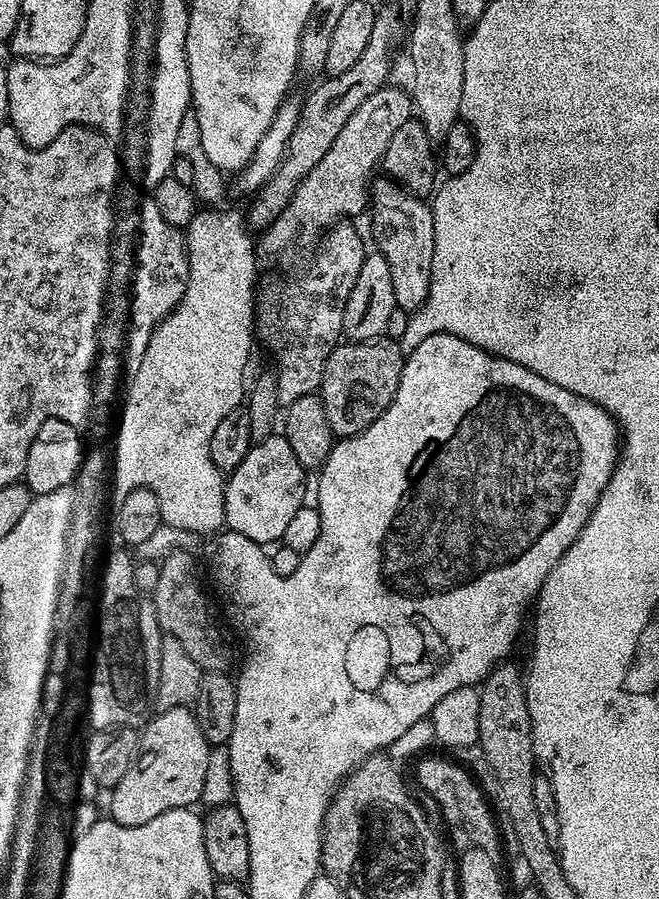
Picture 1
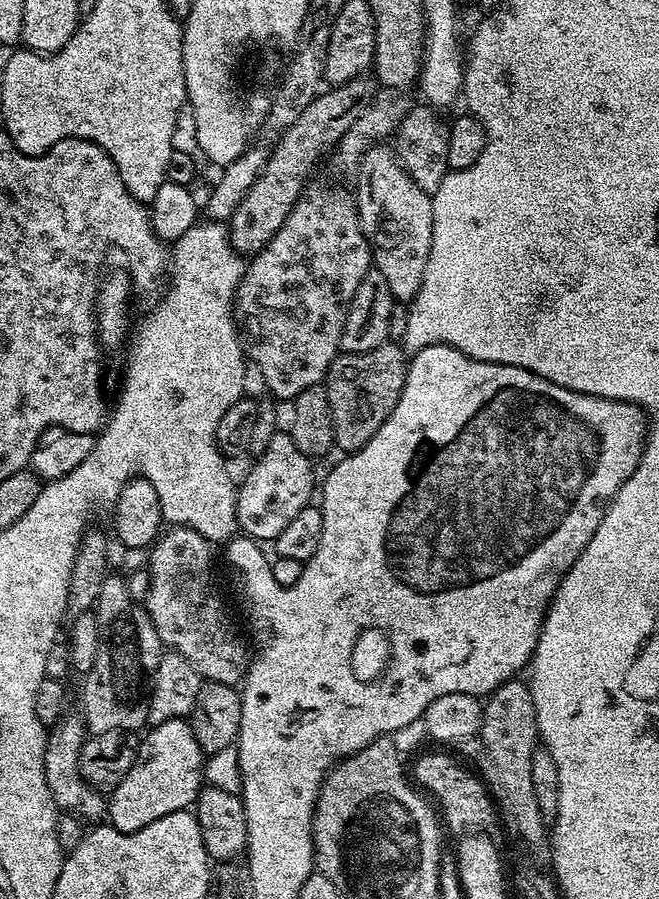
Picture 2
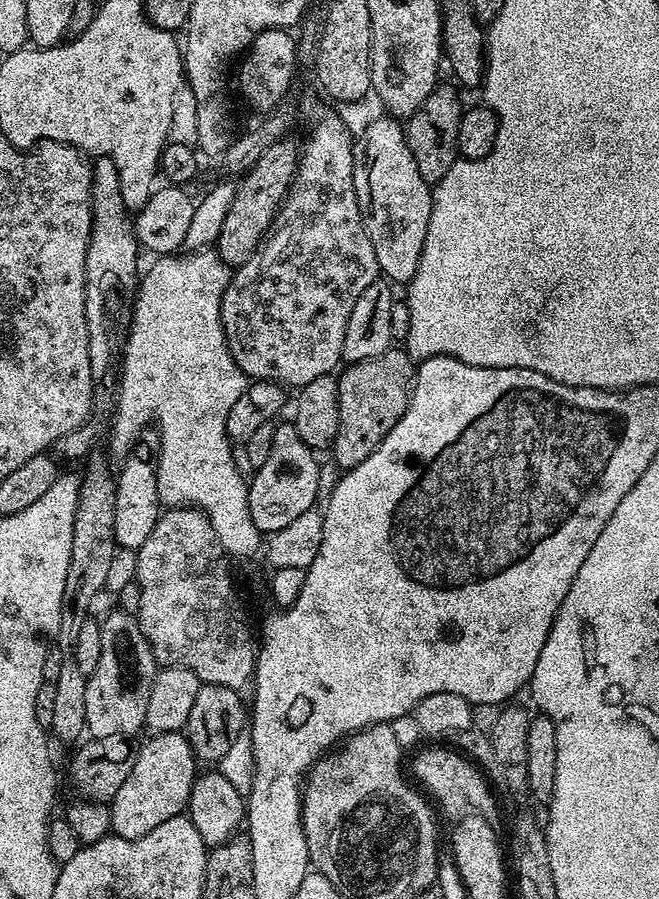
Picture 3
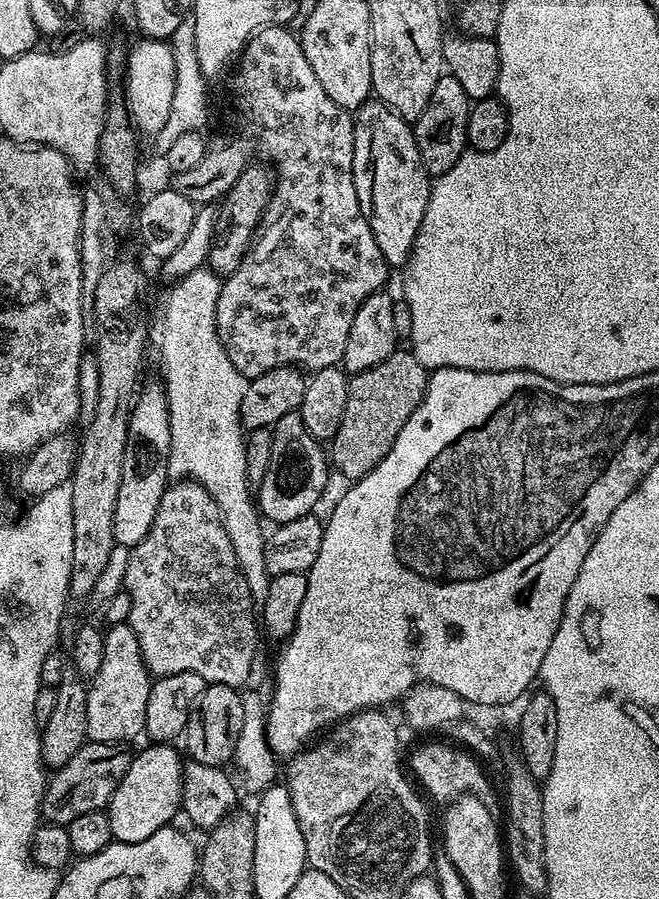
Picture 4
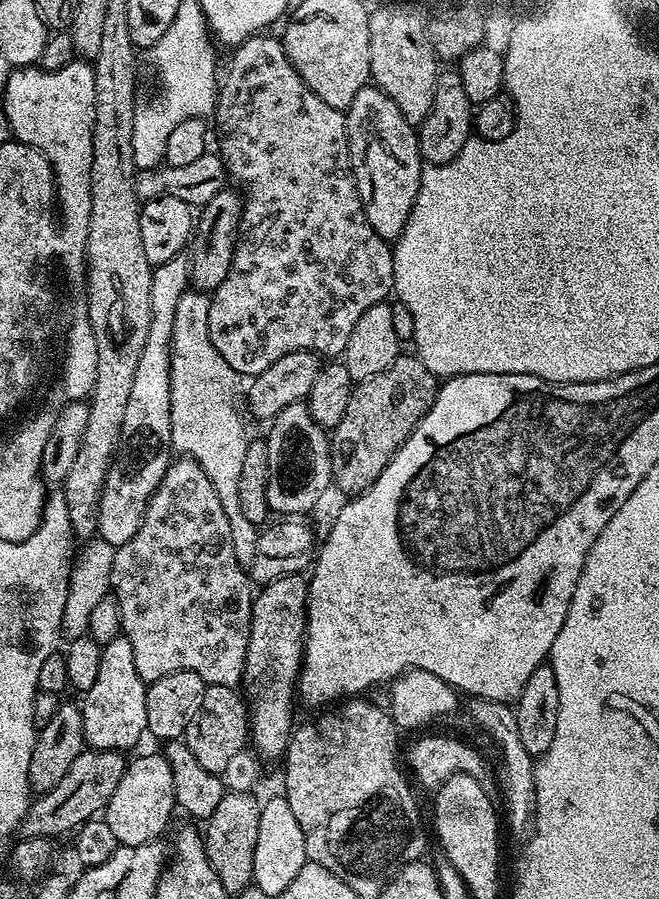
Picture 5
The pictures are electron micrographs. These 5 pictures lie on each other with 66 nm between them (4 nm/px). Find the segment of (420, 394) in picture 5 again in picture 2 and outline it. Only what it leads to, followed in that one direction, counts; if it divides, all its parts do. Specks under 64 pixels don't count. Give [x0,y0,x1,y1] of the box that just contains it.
[322,342,409,454]

